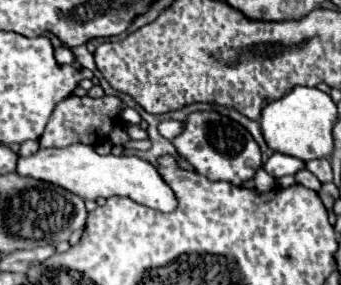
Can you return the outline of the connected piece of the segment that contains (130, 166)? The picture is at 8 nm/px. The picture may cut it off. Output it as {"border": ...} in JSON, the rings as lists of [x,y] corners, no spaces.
{"border":[[[73,144],[65,148],[41,148],[37,154],[29,158],[19,158],[17,174],[57,184],[81,196],[83,200],[123,196],[123,198],[131,198],[137,204],[143,204],[161,212],[173,212],[177,208],[177,198],[171,186],[161,178],[155,164],[139,156],[125,156],[125,154],[101,156],[93,150],[93,146],[87,146],[87,144]]]}

